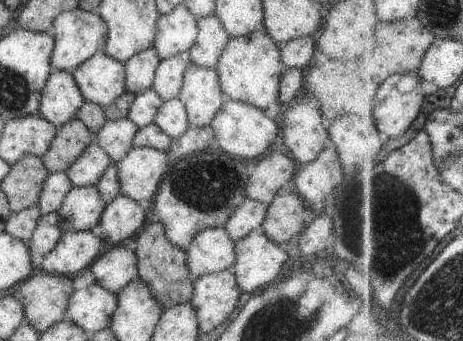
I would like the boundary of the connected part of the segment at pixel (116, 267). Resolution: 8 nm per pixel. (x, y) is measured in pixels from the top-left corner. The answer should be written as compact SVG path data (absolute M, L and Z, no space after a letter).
M112 246L89 266L94 281L114 295L121 287L137 277L134 252L125 246Z

